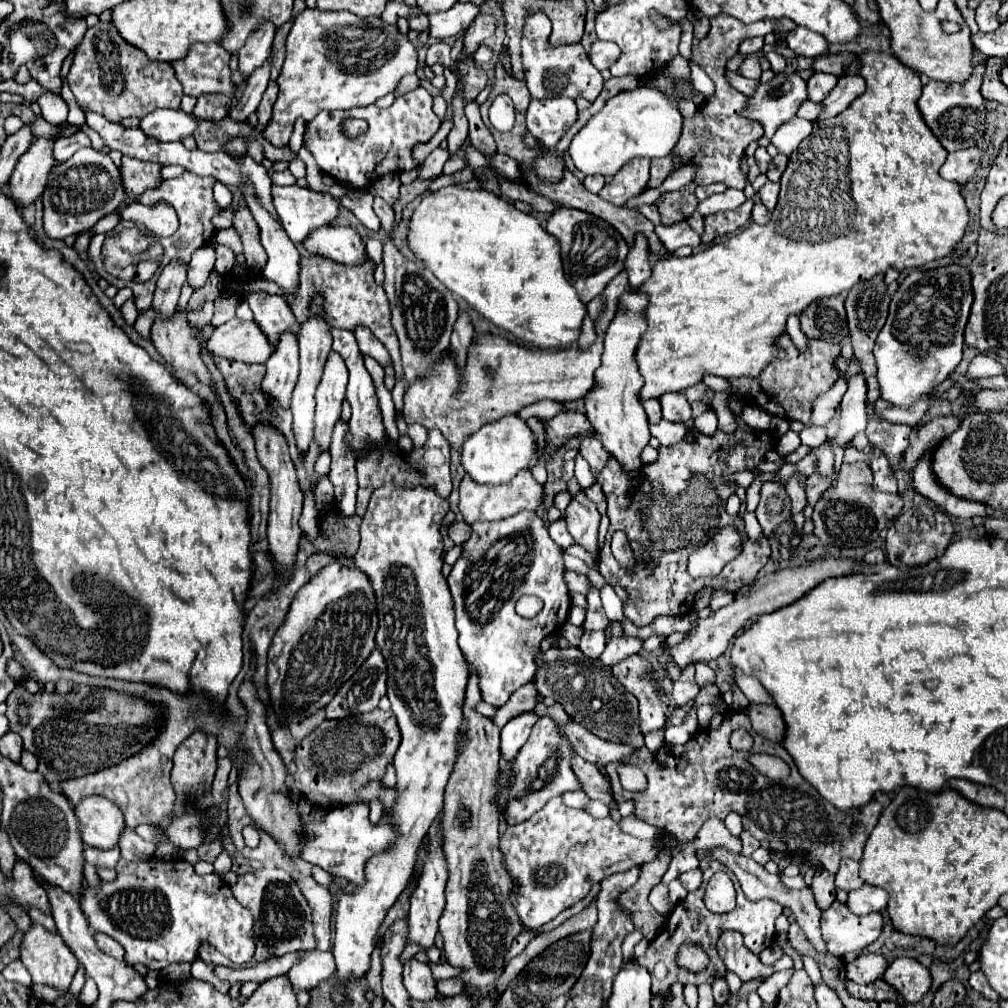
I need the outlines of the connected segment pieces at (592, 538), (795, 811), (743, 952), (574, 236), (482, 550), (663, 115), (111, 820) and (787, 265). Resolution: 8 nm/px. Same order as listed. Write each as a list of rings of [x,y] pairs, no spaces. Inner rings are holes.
[[[583,492],[571,500],[571,504],[565,510],[565,518],[567,518],[567,528],[575,538],[575,542],[583,546],[587,552],[599,554],[597,532],[599,532],[601,514]]]
[[[731,712],[725,716],[721,728],[705,728],[697,732],[685,746],[665,744],[661,750],[651,754],[645,746],[637,750],[629,764],[639,766],[647,776],[647,788],[643,792],[627,792],[621,788],[617,766],[607,766],[607,772],[613,782],[615,800],[633,798],[637,802],[635,814],[645,822],[659,826],[667,834],[679,836],[679,840],[689,840],[697,834],[701,824],[709,818],[725,818],[729,812],[739,812],[743,816],[743,828],[755,836],[761,846],[769,850],[779,850],[797,856],[817,856],[823,862],[823,868],[837,872],[841,858],[861,860],[865,840],[875,828],[883,806],[877,800],[871,800],[861,810],[841,812],[835,810],[821,794],[799,774],[793,758],[785,752],[781,744],[769,742],[751,730],[751,720],[747,712]],[[733,728],[747,728],[755,740],[753,752],[739,754],[729,746],[729,736]],[[765,752],[787,760],[791,774],[787,780],[771,780],[761,774],[747,758],[751,754]]]
[[[725,930],[719,938],[719,956],[723,958],[727,970],[735,972],[743,982],[759,976],[771,976],[773,968],[761,964],[759,956],[751,954],[743,946],[743,936],[737,930]]]
[[[561,206],[549,216],[545,228],[549,234],[555,234],[559,238],[565,276],[575,286],[583,302],[589,302],[597,294],[601,294],[607,282],[611,282],[611,278],[615,278],[623,270],[623,258],[627,256],[629,246],[623,236],[601,218],[595,218],[593,214],[587,214],[583,210]]]
[[[529,510],[499,522],[475,522],[471,538],[463,544],[463,556],[447,578],[455,602],[459,646],[479,674],[483,700],[493,706],[503,706],[519,686],[533,678],[533,650],[545,636],[561,630],[571,608],[563,580],[563,548],[545,530],[545,522]],[[501,540],[511,540],[511,544],[503,548],[501,560],[491,560],[491,546]],[[525,594],[543,600],[543,610],[529,620],[515,612],[517,600]]]
[[[673,80],[673,88],[677,98],[667,98],[665,92],[653,86],[637,86],[635,90],[619,92],[609,98],[601,112],[597,112],[571,140],[569,154],[575,166],[591,176],[591,174],[615,174],[619,168],[631,158],[665,158],[675,148],[679,134],[683,130],[683,116],[679,112],[679,100],[693,100],[695,88],[693,80]]]
[[[87,796],[75,806],[75,814],[87,846],[95,846],[99,850],[119,846],[119,838],[125,830],[125,818],[117,804],[113,804],[109,798]]]
[[[863,52],[863,54],[859,54],[859,58],[863,64],[859,74],[867,82],[867,92],[863,92],[859,98],[855,98],[851,102],[851,106],[845,112],[837,114],[835,118],[817,120],[813,126],[813,132],[799,144],[797,152],[793,152],[789,156],[787,170],[781,176],[781,194],[779,194],[779,202],[773,210],[771,222],[765,226],[751,224],[741,234],[735,234],[721,244],[713,244],[711,248],[707,248],[699,254],[691,254],[687,258],[671,256],[671,258],[657,260],[653,264],[653,276],[641,286],[641,290],[649,294],[649,308],[647,308],[649,328],[641,336],[641,342],[637,346],[637,356],[635,356],[637,364],[639,364],[639,372],[645,378],[645,384],[639,394],[641,400],[659,398],[665,392],[681,392],[689,386],[699,384],[705,374],[715,374],[715,376],[723,376],[723,378],[743,378],[743,376],[759,378],[759,374],[765,370],[765,366],[773,358],[783,358],[783,348],[777,346],[777,340],[779,340],[779,336],[785,334],[785,322],[787,322],[789,314],[799,316],[809,304],[819,302],[821,298],[831,298],[841,292],[847,292],[847,290],[851,290],[851,286],[871,280],[875,274],[885,274],[889,268],[903,272],[907,268],[923,266],[935,258],[943,258],[965,236],[965,228],[969,222],[969,210],[961,196],[961,186],[957,182],[943,180],[939,174],[939,168],[943,166],[943,162],[947,158],[947,150],[943,150],[943,146],[939,146],[939,140],[935,138],[935,134],[931,134],[931,130],[927,130],[927,124],[923,122],[923,118],[919,114],[917,100],[921,94],[921,82],[919,82],[917,72],[903,66],[897,58],[893,58],[889,54]]]

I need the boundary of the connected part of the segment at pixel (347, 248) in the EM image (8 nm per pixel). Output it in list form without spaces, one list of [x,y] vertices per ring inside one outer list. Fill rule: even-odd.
[[[325,226],[311,232],[311,236],[303,244],[309,252],[317,252],[339,264],[357,266],[367,260],[365,242],[355,232],[355,228]]]

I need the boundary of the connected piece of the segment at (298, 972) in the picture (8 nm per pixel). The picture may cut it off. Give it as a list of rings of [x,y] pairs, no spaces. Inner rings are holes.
[[[309,950],[301,962],[289,970],[289,980],[295,990],[313,990],[321,980],[335,974],[335,960],[331,952]]]

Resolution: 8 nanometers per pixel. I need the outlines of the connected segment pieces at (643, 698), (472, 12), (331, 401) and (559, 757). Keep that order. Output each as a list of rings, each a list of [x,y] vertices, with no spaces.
[[[633,654],[613,664],[611,672],[639,700],[641,734],[665,728],[669,718],[669,698],[659,688],[659,680],[651,668],[651,662],[639,654]]]
[[[459,2],[453,8],[449,8],[447,12],[429,14],[431,36],[435,36],[435,38],[457,36],[459,32],[465,32],[471,26],[473,18],[477,18],[479,12],[481,12],[481,6],[475,6],[471,2]]]
[[[329,352],[323,378],[317,388],[317,412],[315,412],[315,442],[321,450],[329,450],[331,444],[331,432],[341,416],[341,404],[345,398],[349,370],[339,358],[339,354]]]
[[[541,716],[539,722],[533,726],[529,740],[523,744],[515,758],[515,786],[509,792],[509,804],[503,812],[505,822],[523,822],[531,818],[537,810],[541,810],[551,798],[563,796],[565,792],[581,790],[579,778],[575,778],[575,772],[571,770],[573,756],[575,752],[571,748],[571,742],[565,732],[557,726],[557,722],[551,716]]]

